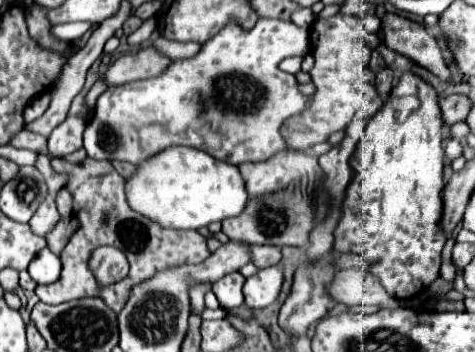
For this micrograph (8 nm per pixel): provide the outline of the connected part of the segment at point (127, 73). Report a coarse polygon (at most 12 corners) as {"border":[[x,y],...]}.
{"border":[[146,46],[114,60],[110,86],[162,74],[172,60]]}

